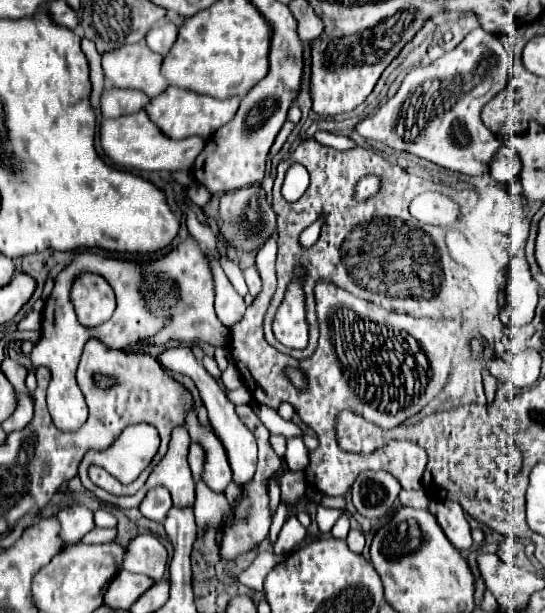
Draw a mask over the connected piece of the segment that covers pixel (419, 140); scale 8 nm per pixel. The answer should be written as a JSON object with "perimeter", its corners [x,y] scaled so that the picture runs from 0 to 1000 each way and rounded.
{"perimeter":[[[877,44],[833,83],[815,86],[785,109],[760,109],[730,152],[690,188],[661,197],[653,214],[668,227],[708,233],[727,246],[749,246],[815,276],[892,289],[917,230],[888,207],[881,178],[932,135],[936,103],[939,93],[914,57]]]}

